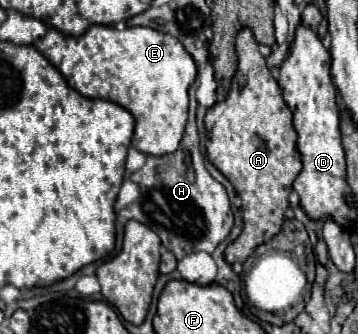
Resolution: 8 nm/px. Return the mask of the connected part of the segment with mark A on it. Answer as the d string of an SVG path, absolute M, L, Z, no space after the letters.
M242 29L240 33L238 33L238 37L236 37L236 53L238 53L238 71L236 71L236 75L234 75L234 81L232 81L232 87L230 87L230 91L228 91L228 95L226 95L226 99L224 101L220 101L220 103L216 103L214 107L210 107L208 109L208 113L206 113L206 119L204 119L204 125L206 125L206 131L210 131L210 135L208 135L208 143L206 143L206 153L208 153L208 159L210 159L210 163L234 185L234 189L236 189L236 193L242 197L242 217L244 217L244 229L242 229L242 233L240 233L240 237L232 243L232 245L228 245L226 247L226 251L224 251L224 257L226 257L226 261L228 263L236 263L236 261L240 261L240 263L244 263L246 259L248 259L248 255L258 247L258 245L262 245L262 243L266 243L266 241L270 241L278 231L280 231L280 227L282 227L282 221L284 221L284 211L288 209L288 195L290 195L290 191L292 191L292 183L294 183L294 179L298 177L298 173L300 173L300 169L302 169L302 163L300 163L300 153L298 153L298 149L296 149L296 131L294 131L294 125L292 125L292 111L288 109L288 105L284 103L284 99L282 99L282 89L280 89L280 85L278 85L278 81L270 75L270 69L266 67L266 59L260 55L260 51L258 51L258 43L256 43L256 39L254 39L254 35L252 35L252 31L250 29Z

